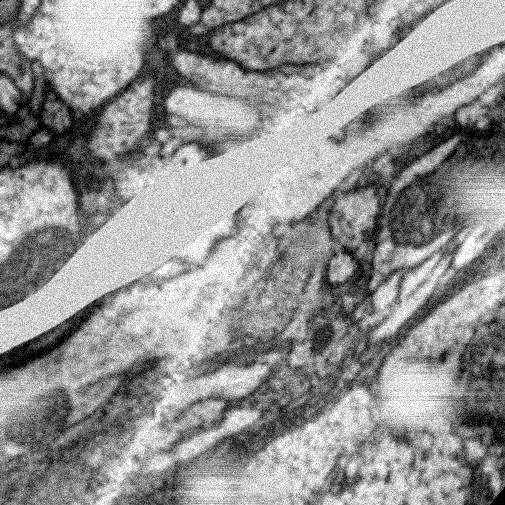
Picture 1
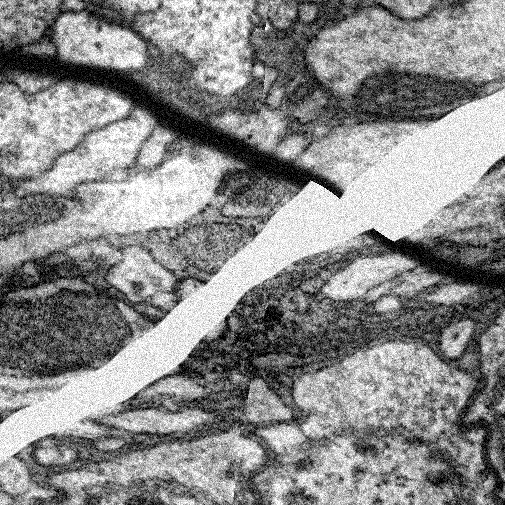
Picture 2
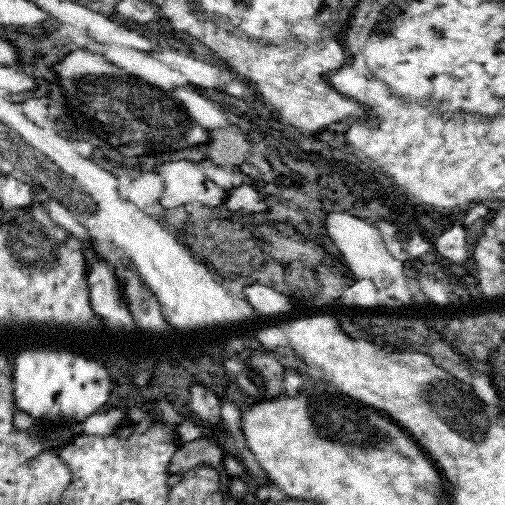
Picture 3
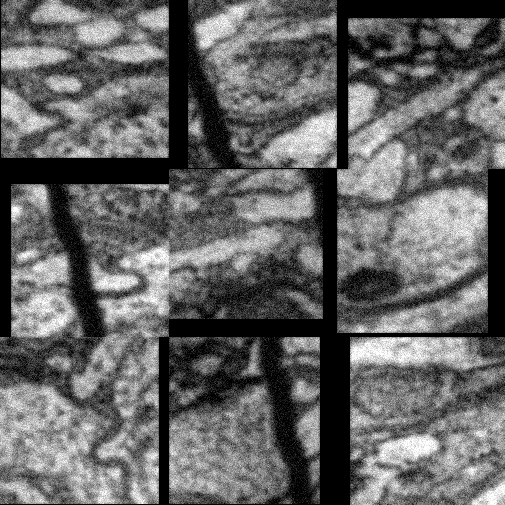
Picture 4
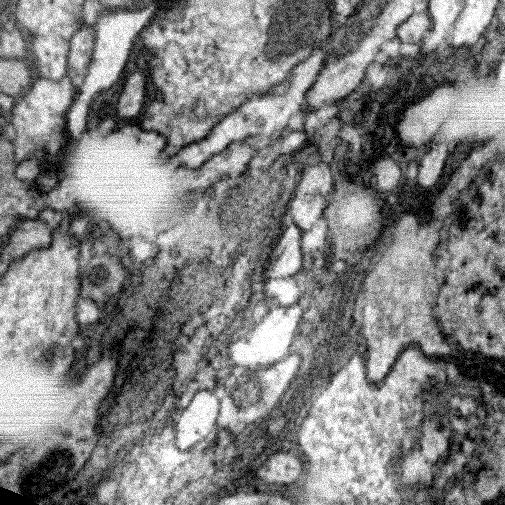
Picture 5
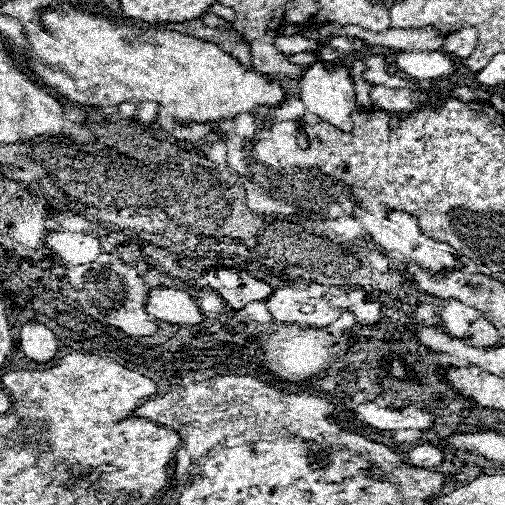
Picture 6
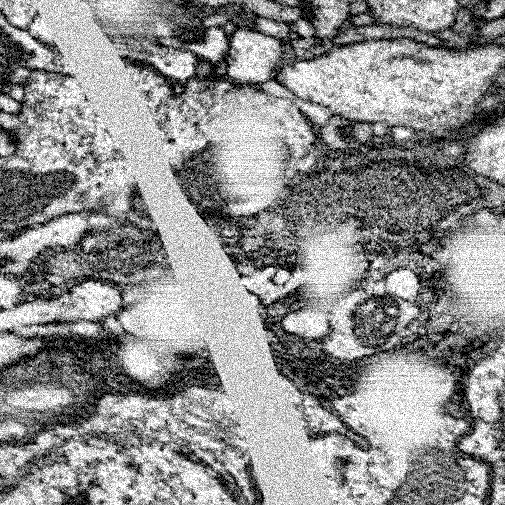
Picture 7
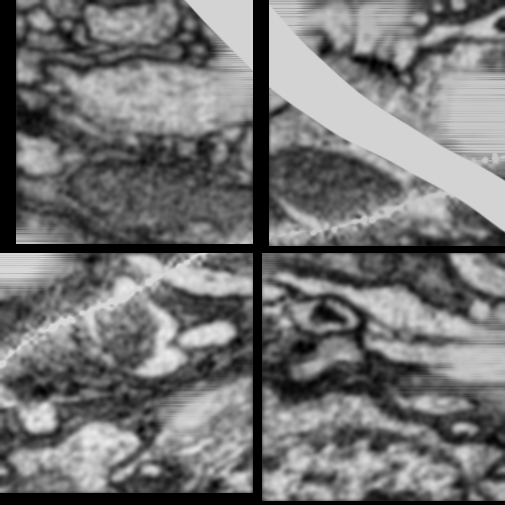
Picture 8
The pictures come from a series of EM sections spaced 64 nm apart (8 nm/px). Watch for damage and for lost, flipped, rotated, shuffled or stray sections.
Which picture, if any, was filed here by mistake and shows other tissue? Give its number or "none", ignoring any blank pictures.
none

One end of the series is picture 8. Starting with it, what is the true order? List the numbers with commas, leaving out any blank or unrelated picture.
8, 7, 6, 5, 4, 3, 2, 1

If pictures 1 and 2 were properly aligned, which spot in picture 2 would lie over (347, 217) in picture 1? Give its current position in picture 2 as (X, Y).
(141, 265)

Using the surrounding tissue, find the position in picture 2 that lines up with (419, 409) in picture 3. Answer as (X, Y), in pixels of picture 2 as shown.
(504, 189)

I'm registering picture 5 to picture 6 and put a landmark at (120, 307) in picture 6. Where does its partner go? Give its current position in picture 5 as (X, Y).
(270, 381)

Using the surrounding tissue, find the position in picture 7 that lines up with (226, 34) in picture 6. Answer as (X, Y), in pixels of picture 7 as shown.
(352, 29)

